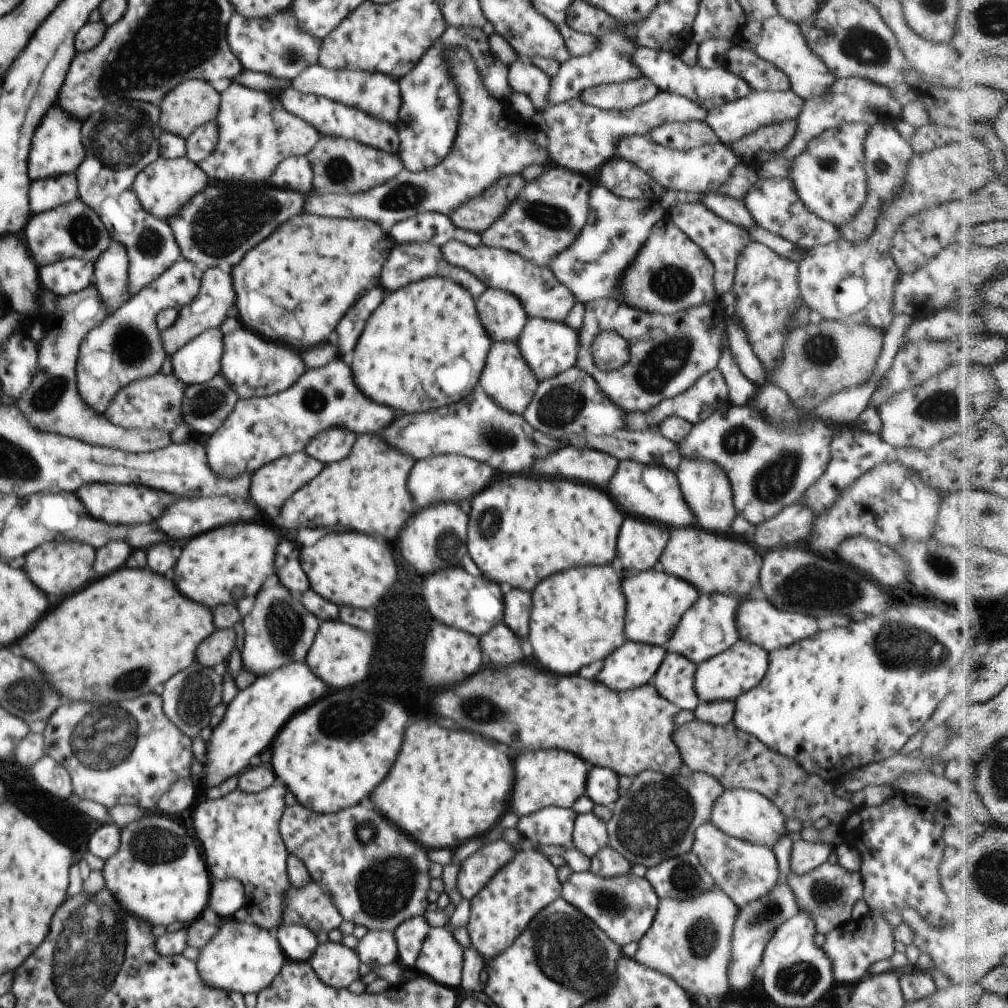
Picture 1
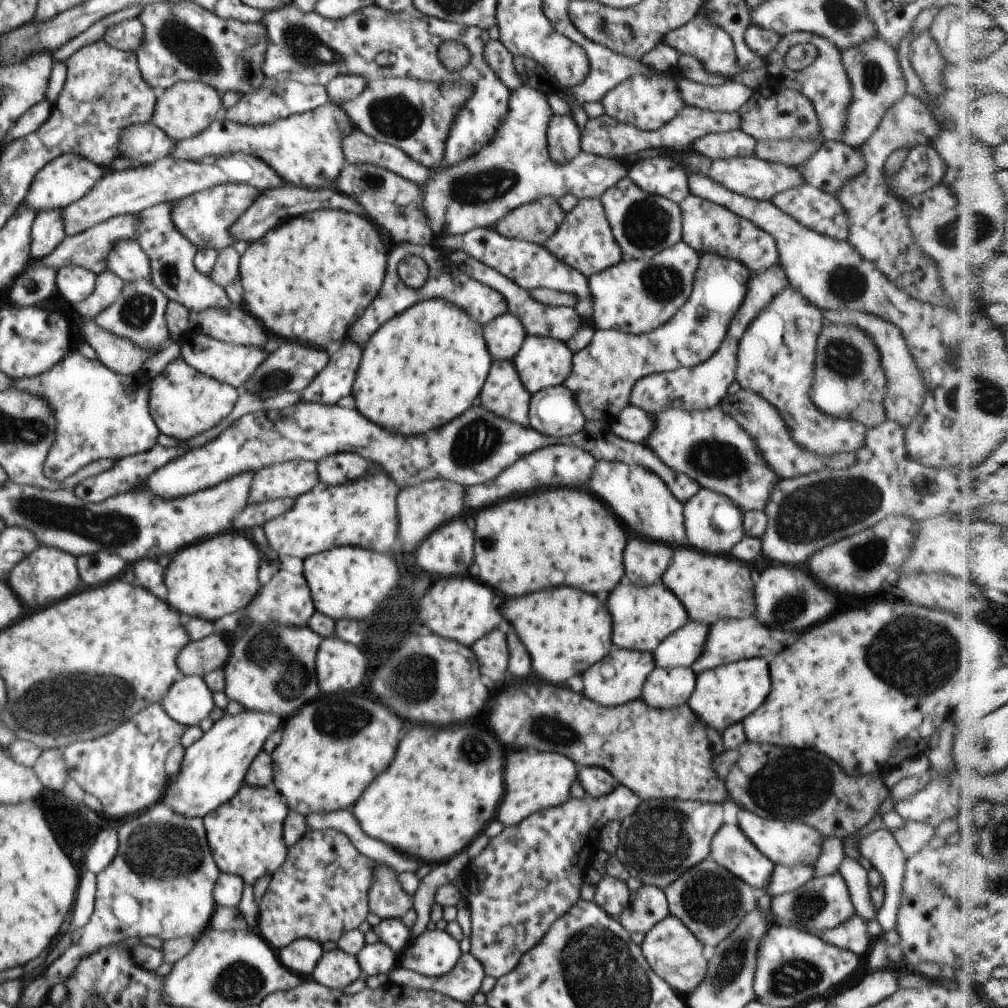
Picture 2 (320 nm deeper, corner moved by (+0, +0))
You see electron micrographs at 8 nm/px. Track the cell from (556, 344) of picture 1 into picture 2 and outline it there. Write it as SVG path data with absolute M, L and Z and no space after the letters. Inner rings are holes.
M526 335L512 363L524 388L532 395L562 385L571 373L573 354L567 343Z

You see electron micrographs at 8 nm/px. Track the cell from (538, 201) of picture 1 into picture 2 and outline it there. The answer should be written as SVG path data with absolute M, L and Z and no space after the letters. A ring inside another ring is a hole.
M580 199L576 208L566 213L558 232L542 246L587 277L624 260L622 249L614 238L604 207L599 199Z

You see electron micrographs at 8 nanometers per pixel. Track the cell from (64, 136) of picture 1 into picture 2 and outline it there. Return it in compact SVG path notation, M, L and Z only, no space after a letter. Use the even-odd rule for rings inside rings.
M64 153L51 160L39 170L28 189L27 197L21 202L35 214L44 211L62 211L73 202L80 200L103 177L104 172L96 163L83 156Z

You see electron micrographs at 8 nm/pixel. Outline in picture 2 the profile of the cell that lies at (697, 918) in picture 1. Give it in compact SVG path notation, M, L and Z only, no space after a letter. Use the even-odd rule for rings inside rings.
M670 914L645 934L641 951L652 970L683 998L702 983L706 976L708 961L702 954L704 952L703 944L679 918Z

